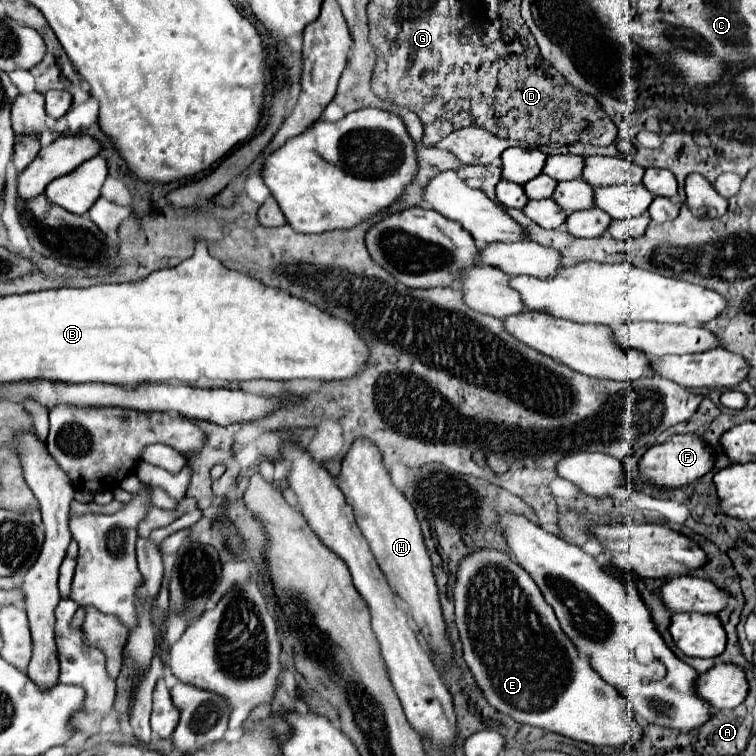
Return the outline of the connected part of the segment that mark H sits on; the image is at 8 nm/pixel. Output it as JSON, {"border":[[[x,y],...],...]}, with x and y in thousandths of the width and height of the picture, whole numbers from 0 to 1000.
{"border":[[[474,579],[466,585],[460,601],[452,608],[452,624],[447,630],[447,643],[452,646],[458,664],[468,672],[471,693],[489,720],[489,728],[513,759],[513,770],[524,778],[529,791],[537,796],[540,812],[545,815],[553,836],[563,844],[569,865],[579,862],[577,873],[598,873],[598,857],[590,844],[590,828],[585,820],[585,807],[579,796],[579,778],[571,762],[571,743],[558,714],[556,690],[548,680],[545,667],[534,653],[519,640],[513,622],[505,614],[505,601],[492,582]]]}

